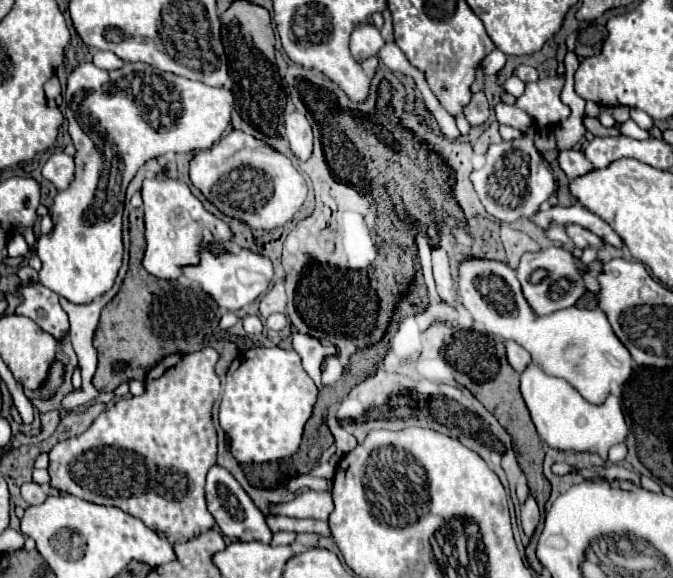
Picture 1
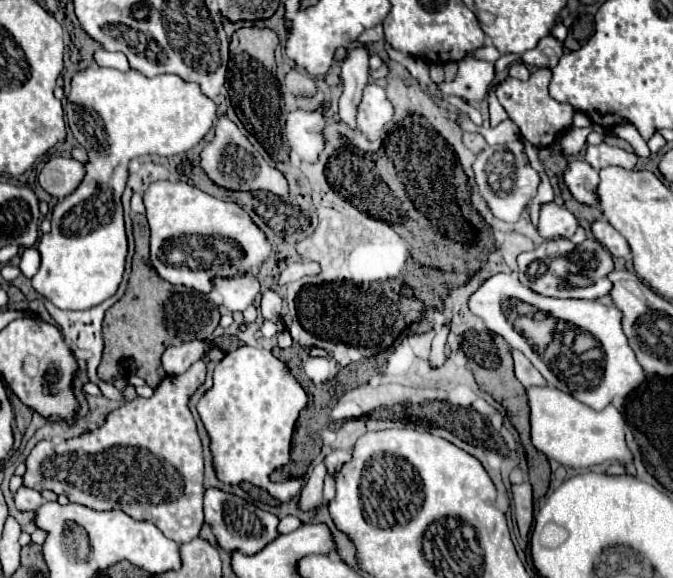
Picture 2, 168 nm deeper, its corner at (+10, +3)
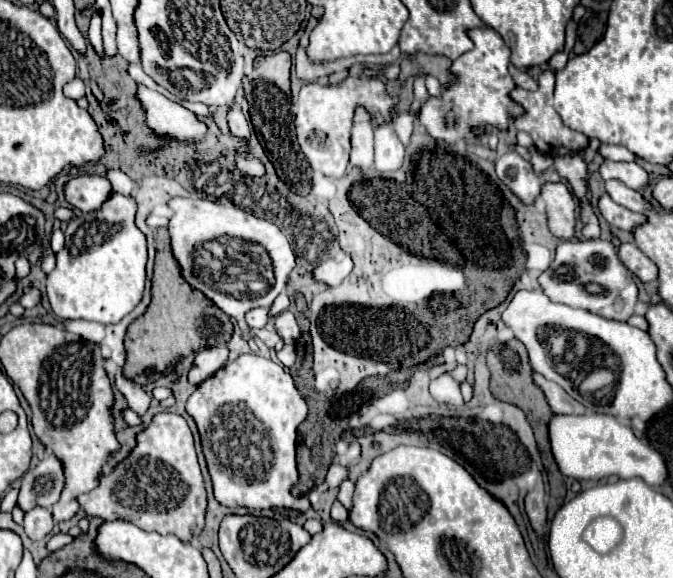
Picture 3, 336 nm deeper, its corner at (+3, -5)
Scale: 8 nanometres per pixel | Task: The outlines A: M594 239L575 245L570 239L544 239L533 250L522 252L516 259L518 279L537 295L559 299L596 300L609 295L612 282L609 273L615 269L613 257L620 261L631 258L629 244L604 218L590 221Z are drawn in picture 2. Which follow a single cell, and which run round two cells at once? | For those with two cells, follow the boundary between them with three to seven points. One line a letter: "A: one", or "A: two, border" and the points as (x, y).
A: two, border (594, 239), (604, 247), (612, 257)

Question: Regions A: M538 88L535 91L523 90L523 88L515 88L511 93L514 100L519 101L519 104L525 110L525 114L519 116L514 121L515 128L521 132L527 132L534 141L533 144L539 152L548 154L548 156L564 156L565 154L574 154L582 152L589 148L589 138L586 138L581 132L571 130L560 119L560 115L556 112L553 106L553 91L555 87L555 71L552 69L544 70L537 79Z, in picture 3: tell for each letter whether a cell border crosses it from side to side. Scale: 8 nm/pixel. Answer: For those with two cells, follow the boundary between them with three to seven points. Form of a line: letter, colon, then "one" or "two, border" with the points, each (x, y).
A: one

